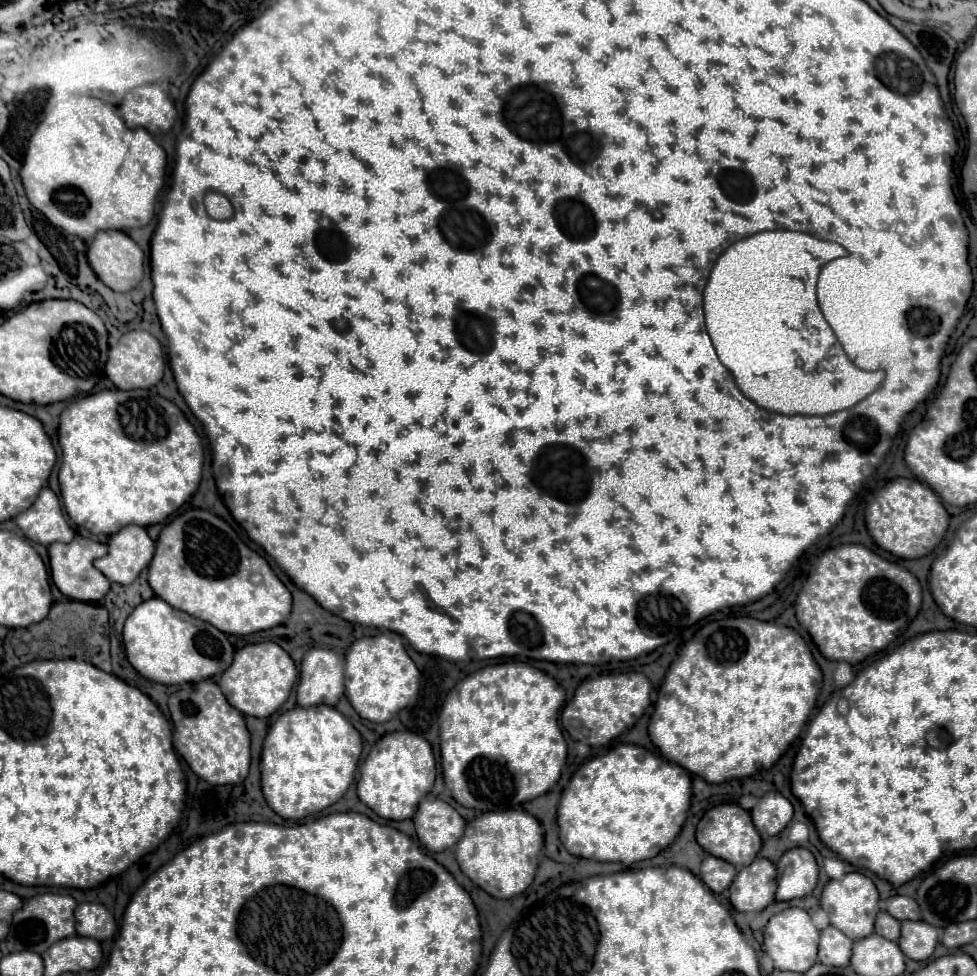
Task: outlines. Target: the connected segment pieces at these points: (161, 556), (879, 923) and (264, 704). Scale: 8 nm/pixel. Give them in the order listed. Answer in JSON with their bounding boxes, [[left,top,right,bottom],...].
[[148,508,292,636],[874,912,900,942],[218,642,298,718]]

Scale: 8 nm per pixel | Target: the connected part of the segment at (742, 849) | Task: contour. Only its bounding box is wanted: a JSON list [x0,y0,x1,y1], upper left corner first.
[696,804,762,866]

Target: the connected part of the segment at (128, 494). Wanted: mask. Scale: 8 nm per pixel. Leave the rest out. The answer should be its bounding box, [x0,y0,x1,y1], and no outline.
[58,390,202,534]

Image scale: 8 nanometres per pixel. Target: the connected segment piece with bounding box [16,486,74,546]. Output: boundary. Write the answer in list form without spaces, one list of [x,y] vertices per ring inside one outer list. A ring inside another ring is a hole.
[[[46,486],[40,490],[36,502],[16,516],[18,528],[32,542],[40,542],[44,546],[52,542],[70,542],[74,538],[74,530],[66,522],[58,496]]]

